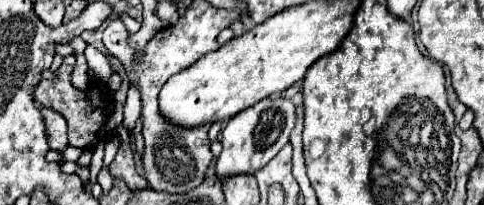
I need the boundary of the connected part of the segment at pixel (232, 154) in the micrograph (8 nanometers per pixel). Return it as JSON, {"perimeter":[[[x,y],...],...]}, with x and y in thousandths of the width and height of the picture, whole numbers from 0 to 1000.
{"perimeter":[[[556,468],[527,517],[481,566],[457,634],[461,741],[448,771],[448,868],[469,878],[494,849],[527,849],[543,820],[593,693],[610,595],[610,507],[589,478]]]}

